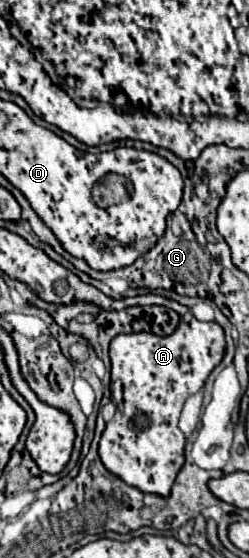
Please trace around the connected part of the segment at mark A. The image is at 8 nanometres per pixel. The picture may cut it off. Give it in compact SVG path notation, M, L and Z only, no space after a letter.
M177 302L175 312L181 320L169 336L139 332L121 334L111 340L111 379L123 382L125 408L107 422L99 442L101 462L111 474L141 492L159 496L169 496L185 462L185 436L177 426L183 404L189 396L203 388L209 372L225 354L225 336L217 322L199 322L187 306Z

